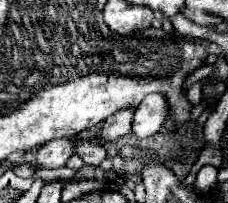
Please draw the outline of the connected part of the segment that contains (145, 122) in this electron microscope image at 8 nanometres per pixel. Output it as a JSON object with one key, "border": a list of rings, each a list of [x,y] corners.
{"border":[[[150,94],[134,112],[132,134],[136,134],[138,138],[150,138],[162,128],[164,118],[166,118],[166,100],[160,94]]]}

